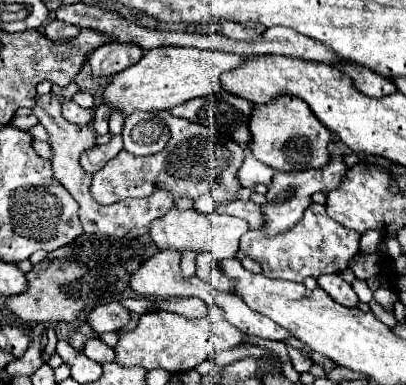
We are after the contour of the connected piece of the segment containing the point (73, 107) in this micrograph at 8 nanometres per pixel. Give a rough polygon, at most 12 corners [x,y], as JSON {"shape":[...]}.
{"shape":[[63,102],[61,114],[67,122],[89,124],[91,110],[75,102]]}

